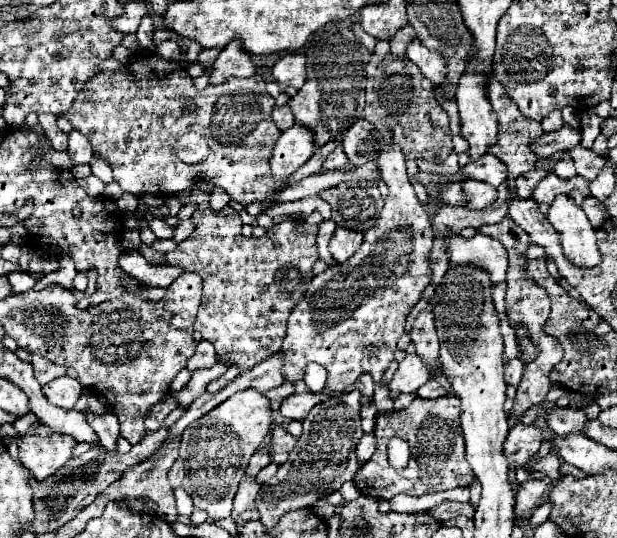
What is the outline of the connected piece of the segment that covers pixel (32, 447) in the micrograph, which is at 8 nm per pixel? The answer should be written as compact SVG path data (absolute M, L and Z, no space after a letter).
M40 425L34 431L18 435L18 457L20 457L22 465L26 465L26 469L30 469L30 473L38 481L44 481L46 477L50 477L52 473L56 473L72 457L74 445L76 445L74 437L70 437L66 433L52 431L48 425Z

